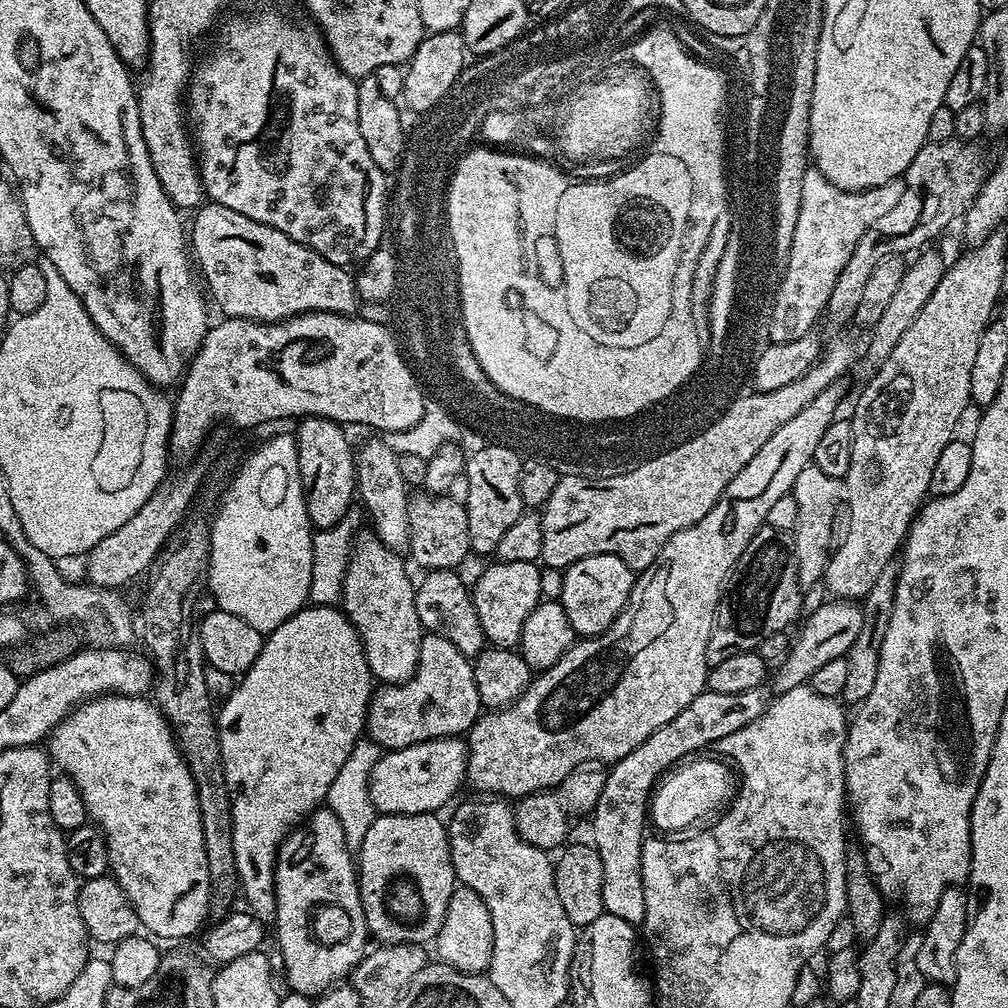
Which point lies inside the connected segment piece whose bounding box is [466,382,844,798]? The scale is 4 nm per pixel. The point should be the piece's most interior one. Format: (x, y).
(607, 694)

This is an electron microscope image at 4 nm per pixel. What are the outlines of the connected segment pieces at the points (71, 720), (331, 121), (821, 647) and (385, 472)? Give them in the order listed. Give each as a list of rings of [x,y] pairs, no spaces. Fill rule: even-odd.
[[[115,694],[85,700],[79,708],[71,712],[65,720],[60,721],[60,724],[52,729],[46,740],[46,751],[51,763],[55,767],[57,764],[60,767],[59,771],[78,786],[78,794],[82,794],[82,802],[86,802],[89,821],[103,832],[104,839],[108,842],[110,875],[126,894],[134,914],[138,914],[141,929],[153,937],[159,938],[158,936],[161,936],[164,940],[184,940],[187,936],[194,935],[196,931],[199,933],[205,927],[204,919],[207,918],[208,912],[210,913],[212,908],[214,885],[206,858],[206,846],[202,838],[202,814],[198,806],[198,790],[188,769],[188,763],[180,755],[180,745],[177,744],[176,737],[172,735],[172,728],[155,703],[144,696],[118,696]]]
[[[272,8],[252,12],[249,16],[232,16],[226,20],[219,25],[221,28],[216,36],[216,45],[209,50],[208,57],[201,64],[199,61],[195,65],[186,89],[186,112],[194,133],[194,148],[198,153],[200,180],[204,184],[205,197],[211,203],[230,206],[230,210],[238,210],[238,214],[254,218],[254,222],[262,222],[266,226],[274,226],[274,230],[282,230],[282,234],[322,254],[322,258],[330,262],[345,266],[359,265],[368,259],[373,244],[376,244],[377,237],[380,236],[381,201],[385,201],[387,195],[380,181],[380,173],[373,167],[374,158],[370,158],[370,150],[366,150],[362,130],[358,130],[357,81],[336,65],[327,44],[324,43],[323,35],[307,23],[295,24]]]
[[[839,598],[829,599],[825,604],[820,606],[818,610],[806,616],[804,626],[800,630],[800,634],[791,643],[785,657],[775,669],[774,680],[776,676],[777,693],[785,692],[786,690],[794,690],[794,686],[802,686],[811,681],[813,674],[821,666],[826,666],[826,662],[834,662],[834,658],[844,658],[847,656],[850,646],[854,646],[854,638],[858,638],[858,630],[862,630],[862,607],[859,603],[850,600],[841,600]]]
[[[384,438],[365,439],[359,445],[356,457],[356,490],[358,500],[364,503],[368,516],[372,519],[371,531],[386,547],[404,550],[408,546],[408,501],[409,485],[404,483],[398,471],[398,455],[387,445]]]

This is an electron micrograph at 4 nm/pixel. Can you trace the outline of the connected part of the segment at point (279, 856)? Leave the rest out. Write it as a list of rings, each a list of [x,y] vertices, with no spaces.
[[[321,806],[304,821],[303,824],[292,829],[285,836],[280,844],[280,851],[276,853],[276,940],[275,943],[280,949],[284,959],[283,975],[288,976],[288,988],[293,992],[300,992],[309,998],[315,998],[322,992],[328,991],[337,982],[343,981],[351,973],[352,969],[361,959],[363,959],[366,949],[369,947],[370,933],[366,926],[366,914],[362,910],[362,898],[360,897],[360,882],[358,879],[358,868],[354,863],[353,849],[346,846],[346,838],[342,834],[342,822],[328,809],[327,806]]]

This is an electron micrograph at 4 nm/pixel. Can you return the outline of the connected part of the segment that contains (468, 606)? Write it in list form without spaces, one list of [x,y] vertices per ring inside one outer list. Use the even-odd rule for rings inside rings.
[[[433,568],[423,573],[424,581],[415,585],[418,622],[425,633],[446,638],[446,642],[454,642],[454,646],[458,646],[463,656],[475,658],[484,651],[486,641],[469,585],[464,585],[460,574],[450,568]]]

